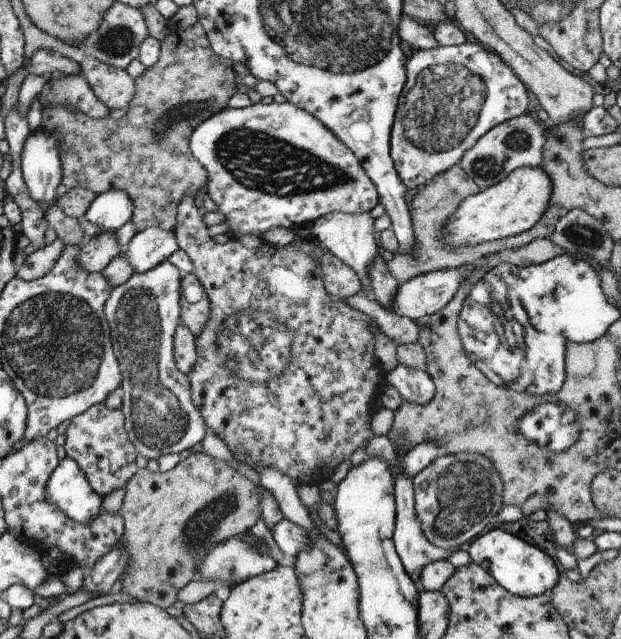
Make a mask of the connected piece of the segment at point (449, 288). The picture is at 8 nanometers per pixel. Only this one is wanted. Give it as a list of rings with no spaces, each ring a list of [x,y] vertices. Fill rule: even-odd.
[[[458,269],[437,270],[415,276],[406,282],[400,282],[396,296],[394,296],[394,304],[392,304],[390,310],[394,314],[398,314],[398,316],[403,316],[413,321],[421,316],[431,316],[452,300],[464,278],[465,275],[462,276]]]

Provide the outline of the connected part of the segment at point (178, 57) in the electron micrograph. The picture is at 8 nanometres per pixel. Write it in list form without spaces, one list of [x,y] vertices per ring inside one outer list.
[[[201,23],[181,30],[170,27],[170,34],[162,42],[158,62],[145,68],[137,78],[137,95],[127,113],[118,120],[112,117],[94,119],[68,104],[50,104],[42,109],[40,128],[46,132],[56,132],[61,137],[61,184],[66,188],[86,188],[99,195],[110,189],[124,190],[134,202],[134,212],[130,222],[138,232],[156,227],[172,231],[176,226],[177,208],[184,196],[195,196],[206,186],[206,169],[194,158],[189,149],[189,138],[198,125],[216,112],[228,107],[228,100],[236,94],[236,74],[233,60],[218,56],[211,48],[210,41]]]

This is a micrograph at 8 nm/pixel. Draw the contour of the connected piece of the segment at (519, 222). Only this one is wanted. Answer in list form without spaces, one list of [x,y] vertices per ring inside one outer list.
[[[524,166],[513,170],[502,182],[462,200],[444,224],[442,241],[450,246],[472,246],[522,234],[536,226],[550,207],[554,184],[543,166]]]

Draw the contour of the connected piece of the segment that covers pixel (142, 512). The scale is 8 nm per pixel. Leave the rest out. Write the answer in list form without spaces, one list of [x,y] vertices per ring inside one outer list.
[[[203,452],[191,455],[159,472],[141,469],[126,485],[126,493],[118,513],[125,519],[124,548],[128,550],[128,568],[120,576],[122,591],[140,602],[166,609],[178,600],[178,590],[197,578],[196,562],[202,560],[216,544],[245,535],[260,520],[260,492],[263,489],[232,469],[224,460]]]

